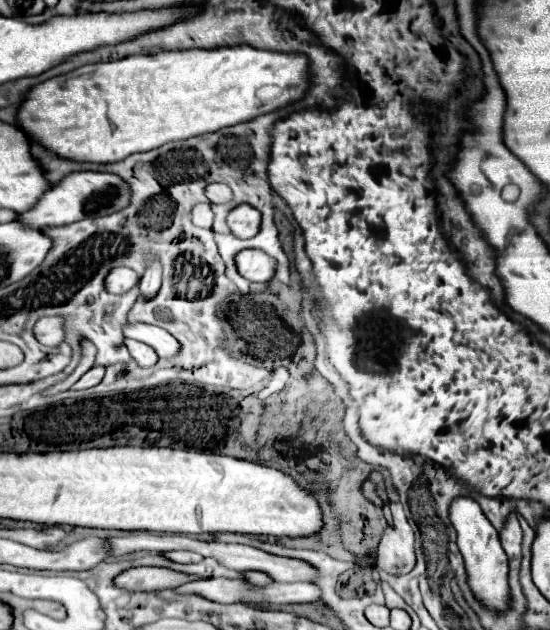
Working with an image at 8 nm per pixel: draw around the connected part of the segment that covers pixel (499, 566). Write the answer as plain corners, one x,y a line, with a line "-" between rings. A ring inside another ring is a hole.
459,496
451,500
449,506
449,520
453,528
457,530
457,546
465,558
465,568
469,576
469,586
473,594
487,606
487,608
497,608
505,610
509,604
509,586
507,586
507,554
501,548
499,534
483,514
481,506
469,498
469,496

